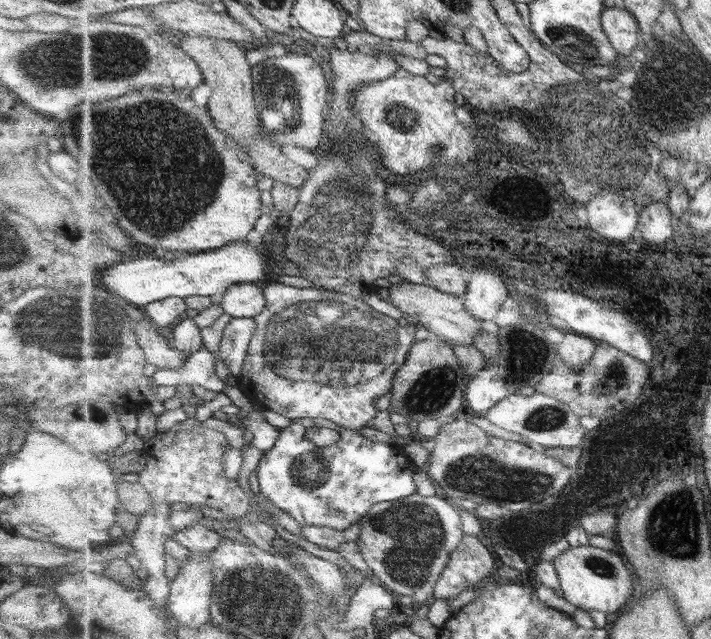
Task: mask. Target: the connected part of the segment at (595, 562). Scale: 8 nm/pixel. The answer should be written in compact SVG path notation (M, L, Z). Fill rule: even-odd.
M576 546L563 551L553 560L563 597L579 611L598 611L612 618L633 601L633 578L623 558L613 550L595 546Z

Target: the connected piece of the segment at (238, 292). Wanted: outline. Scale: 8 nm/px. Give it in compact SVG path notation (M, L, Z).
M249 282L231 285L217 300L231 318L255 318L267 306L263 283Z

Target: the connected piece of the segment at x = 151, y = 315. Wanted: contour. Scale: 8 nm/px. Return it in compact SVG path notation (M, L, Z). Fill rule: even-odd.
M171 297L161 301L151 302L142 308L146 316L157 328L177 326L184 318L189 308L185 299Z

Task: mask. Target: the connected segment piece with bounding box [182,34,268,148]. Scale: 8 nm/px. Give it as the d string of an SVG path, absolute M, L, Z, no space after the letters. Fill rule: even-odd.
M191 34L188 38L182 37L183 49L197 61L203 75L204 84L211 88L211 97L207 108L216 125L222 132L231 135L242 148L244 144L254 138L265 138L263 135L262 120L256 106L254 96L253 65L246 57L246 50L239 48L235 41L214 39L207 36Z

